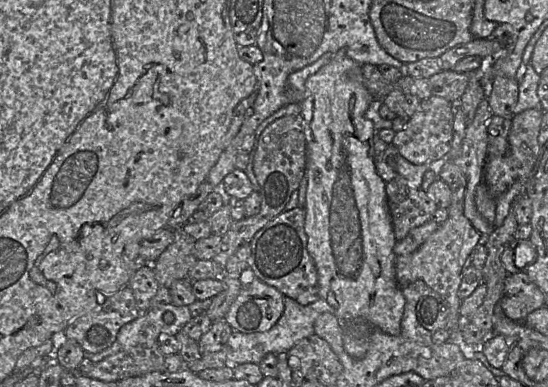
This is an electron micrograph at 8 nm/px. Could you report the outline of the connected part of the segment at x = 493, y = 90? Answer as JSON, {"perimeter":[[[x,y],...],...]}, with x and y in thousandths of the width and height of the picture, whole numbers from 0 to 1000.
{"perimeter":[[[905,196],[883,212],[887,251],[901,297],[934,305],[945,261],[947,214],[936,199]]]}

